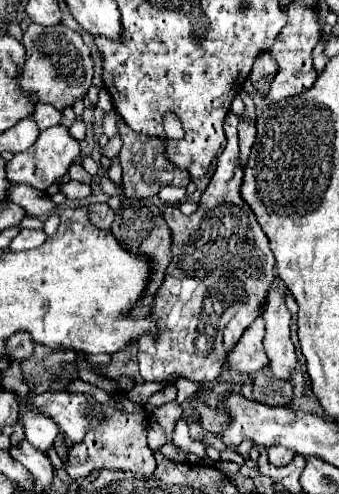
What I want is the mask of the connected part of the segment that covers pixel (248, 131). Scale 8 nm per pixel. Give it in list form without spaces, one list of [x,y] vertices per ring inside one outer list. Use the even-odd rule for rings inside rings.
[[[240,116],[238,138],[240,138],[240,162],[242,162],[242,166],[246,166],[246,162],[248,162],[248,154],[250,154],[250,148],[254,144],[254,136],[256,136],[254,122],[248,120],[246,116]]]

